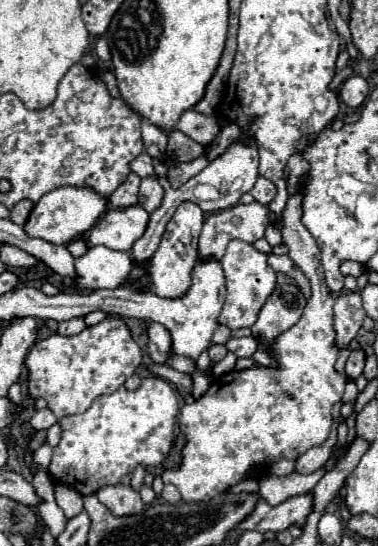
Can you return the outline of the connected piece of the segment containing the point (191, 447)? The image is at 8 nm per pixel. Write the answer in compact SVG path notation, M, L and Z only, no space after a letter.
M293 195L287 201L283 211L283 243L289 247L289 257L301 267L301 271L311 281L311 297L305 305L303 317L287 331L279 333L271 347L269 357L279 367L255 365L243 371L227 371L221 377L215 377L203 397L195 399L189 405L183 405L179 415L179 429L185 435L187 443L181 449L181 465L177 469L163 471L163 483L171 483L179 489L183 501L209 501L229 487L241 483L247 477L257 477L259 467L267 467L279 459L297 461L311 447L323 445L331 431L331 407L341 401L345 391L345 375L335 371L337 345L333 329L333 293L325 285L325 275L321 267L321 255L315 239L301 223L301 195Z

